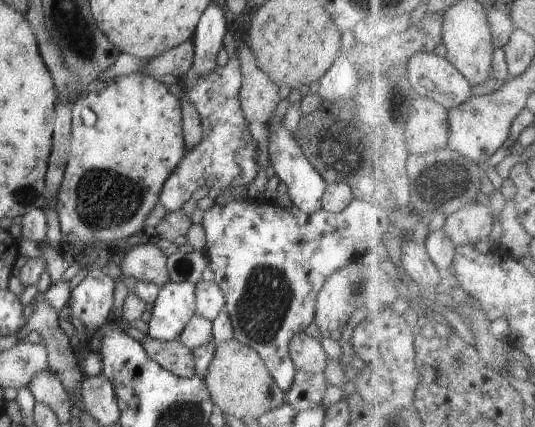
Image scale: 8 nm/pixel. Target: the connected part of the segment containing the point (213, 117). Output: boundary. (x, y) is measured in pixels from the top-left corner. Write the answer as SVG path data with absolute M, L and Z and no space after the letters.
M236 51L236 57L230 58L226 66L218 66L207 76L196 77L190 72L182 76L185 83L182 87L200 114L203 136L196 147L185 152L162 186L159 203L165 207L166 212L182 209L182 205L198 187L208 187L215 193L223 192L226 187L248 187L259 172L256 141L248 132L248 123L241 110L239 93L242 74L239 65Z

